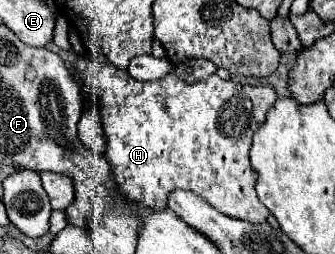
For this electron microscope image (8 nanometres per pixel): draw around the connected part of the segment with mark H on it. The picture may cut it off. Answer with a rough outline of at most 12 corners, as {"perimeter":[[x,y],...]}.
{"perimeter":[[78,54],[128,204],[270,212],[248,152],[270,84],[140,82]]}

